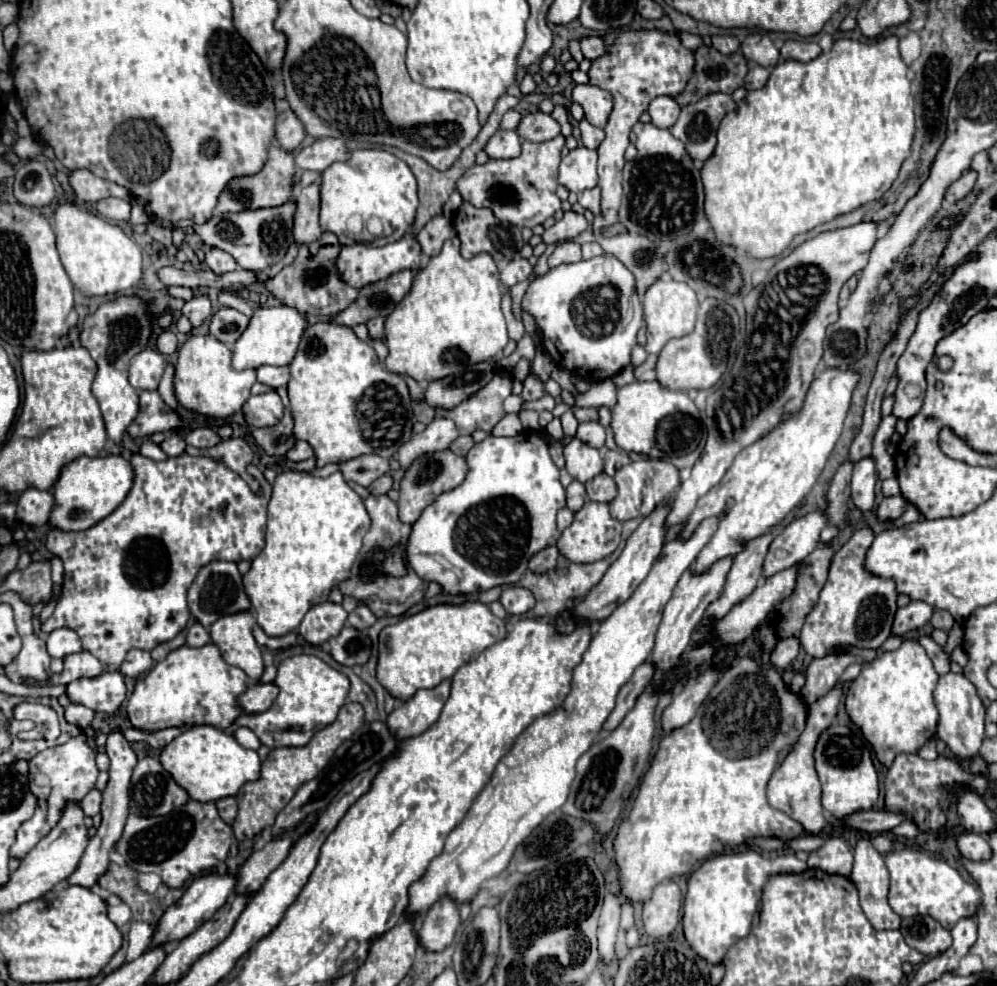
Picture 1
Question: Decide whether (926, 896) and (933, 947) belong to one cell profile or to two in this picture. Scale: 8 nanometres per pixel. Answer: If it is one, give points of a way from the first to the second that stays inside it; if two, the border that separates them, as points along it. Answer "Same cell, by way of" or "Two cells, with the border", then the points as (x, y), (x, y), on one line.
Two cells, with the border (902, 919), (911, 916), (929, 915), (932, 916), (935, 920), (938, 920), (945, 928), (948, 928), (950, 931)

